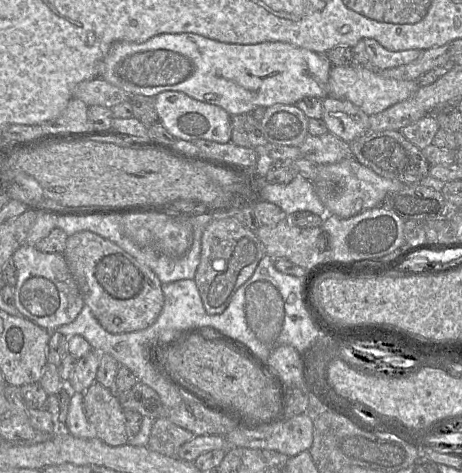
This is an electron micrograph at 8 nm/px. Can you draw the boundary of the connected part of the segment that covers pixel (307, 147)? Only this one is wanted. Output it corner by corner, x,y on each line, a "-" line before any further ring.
330,132
320,136
308,135
299,148
304,158
318,165
337,163
352,156
350,144

